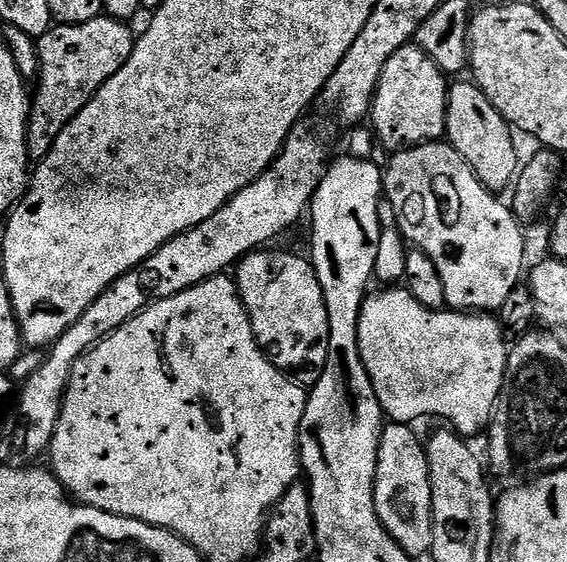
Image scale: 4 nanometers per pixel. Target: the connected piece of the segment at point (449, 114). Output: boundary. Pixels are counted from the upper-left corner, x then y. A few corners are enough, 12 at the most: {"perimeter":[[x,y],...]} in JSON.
{"perimeter":[[477,83],[449,84],[446,134],[490,191],[520,174],[516,138]]}

